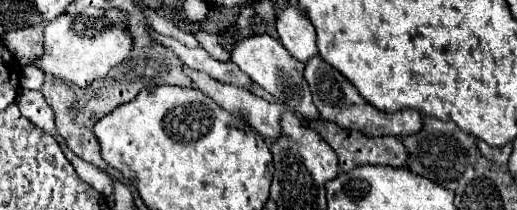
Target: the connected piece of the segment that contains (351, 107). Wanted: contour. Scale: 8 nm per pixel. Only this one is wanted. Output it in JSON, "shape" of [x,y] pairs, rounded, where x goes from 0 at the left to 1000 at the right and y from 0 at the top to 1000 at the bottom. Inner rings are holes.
{"shape":[[[613,257],[598,276],[598,295],[590,305],[590,381],[602,419],[602,448],[605,448],[605,495],[613,505],[617,524],[617,552],[625,571],[636,571],[636,581],[648,581],[663,610],[679,610],[679,619],[698,619],[706,638],[718,638],[718,648],[768,648],[768,657],[779,657],[779,648],[791,648],[795,629],[807,629],[810,619],[810,590],[814,590],[814,543],[807,524],[795,524],[795,514],[779,514],[772,533],[737,533],[729,524],[725,505],[718,505],[714,486],[706,486],[698,467],[698,448],[691,438],[691,419],[656,343],[648,333],[640,305],[625,295],[625,276],[617,276]]]}

